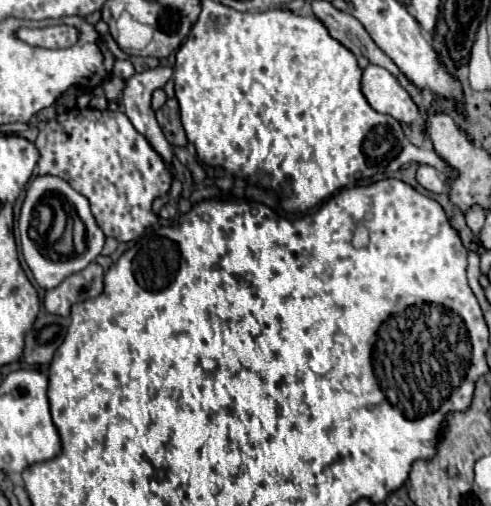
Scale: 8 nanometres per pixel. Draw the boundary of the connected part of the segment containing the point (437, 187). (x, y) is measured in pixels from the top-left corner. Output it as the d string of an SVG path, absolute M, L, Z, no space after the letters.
M421 165L421 167L419 167L419 171L417 171L417 181L419 181L427 191L431 191L431 193L445 193L445 191L447 191L441 175L439 175L433 167L429 167L429 165Z

